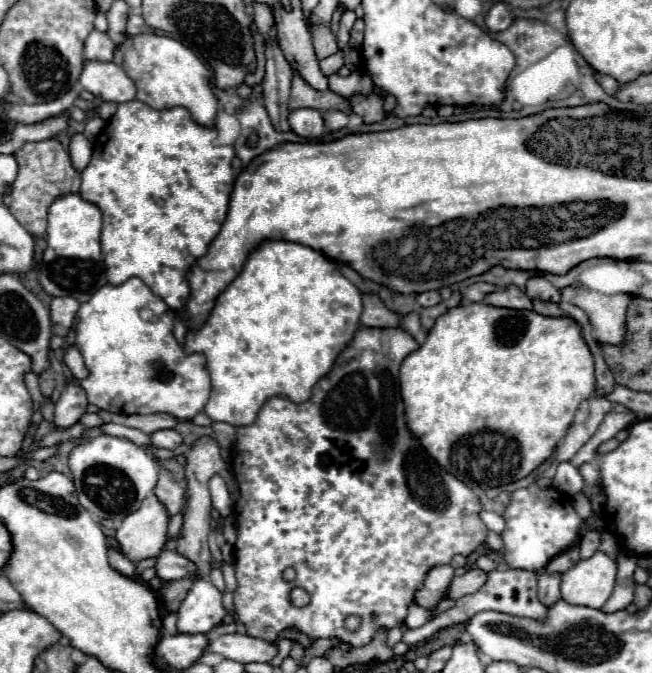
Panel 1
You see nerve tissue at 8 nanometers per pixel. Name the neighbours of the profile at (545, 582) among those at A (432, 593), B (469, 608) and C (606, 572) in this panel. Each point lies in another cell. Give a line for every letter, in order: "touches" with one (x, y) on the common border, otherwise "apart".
A: apart
B: touches (537, 595)
C: touches (559, 586)

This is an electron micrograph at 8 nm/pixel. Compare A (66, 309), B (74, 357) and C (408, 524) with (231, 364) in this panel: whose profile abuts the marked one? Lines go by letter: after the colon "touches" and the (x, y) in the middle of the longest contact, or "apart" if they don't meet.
A: apart
B: apart
C: touches (311, 389)

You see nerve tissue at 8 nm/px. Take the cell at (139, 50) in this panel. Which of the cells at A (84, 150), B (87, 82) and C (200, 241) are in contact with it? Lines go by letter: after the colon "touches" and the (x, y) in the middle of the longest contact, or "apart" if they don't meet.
A: apart
B: touches (131, 79)
C: touches (173, 107)

